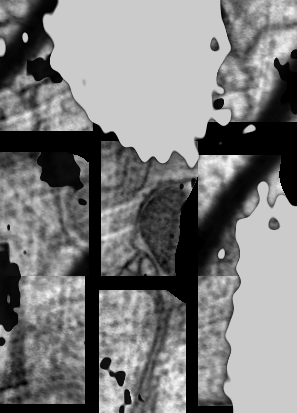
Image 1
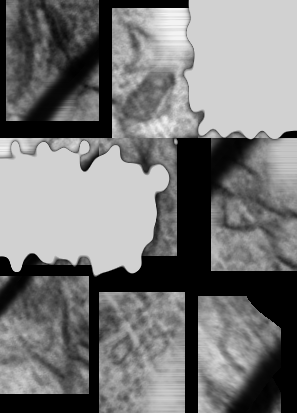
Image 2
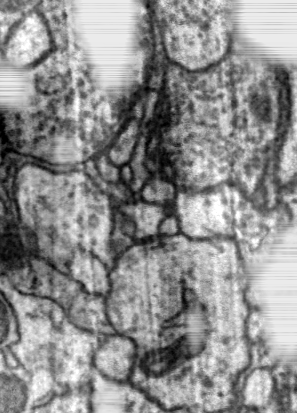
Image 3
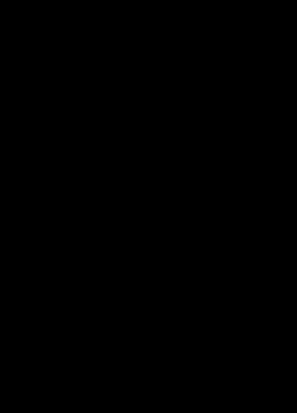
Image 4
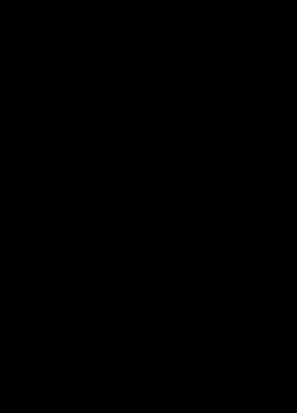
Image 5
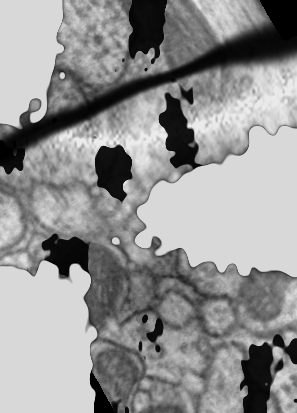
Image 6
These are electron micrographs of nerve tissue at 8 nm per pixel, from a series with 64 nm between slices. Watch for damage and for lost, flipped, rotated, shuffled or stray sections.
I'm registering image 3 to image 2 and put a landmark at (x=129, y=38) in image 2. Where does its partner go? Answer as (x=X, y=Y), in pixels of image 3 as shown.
(x=181, y=299)

